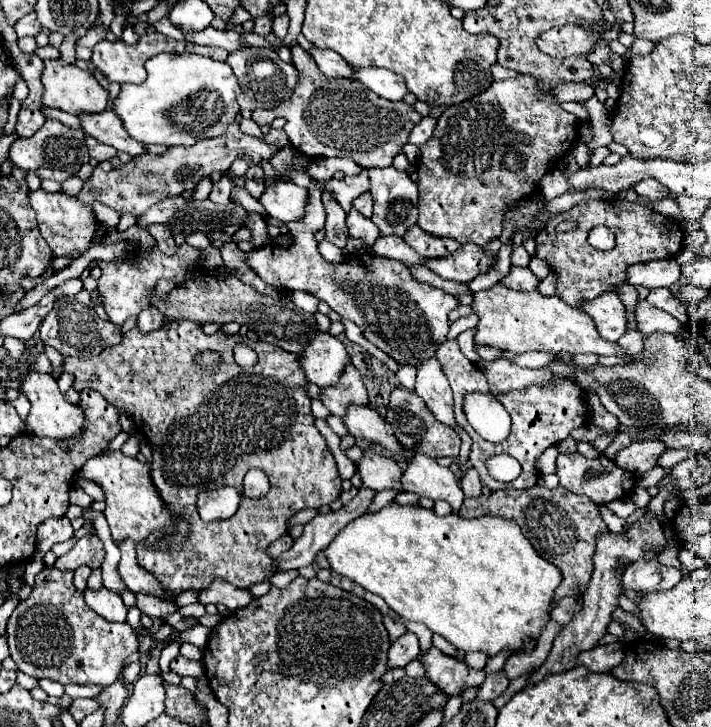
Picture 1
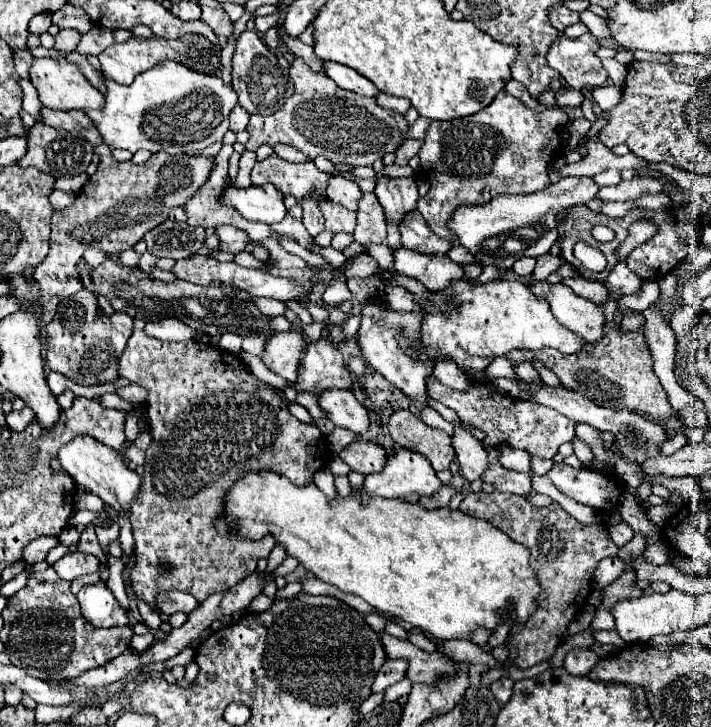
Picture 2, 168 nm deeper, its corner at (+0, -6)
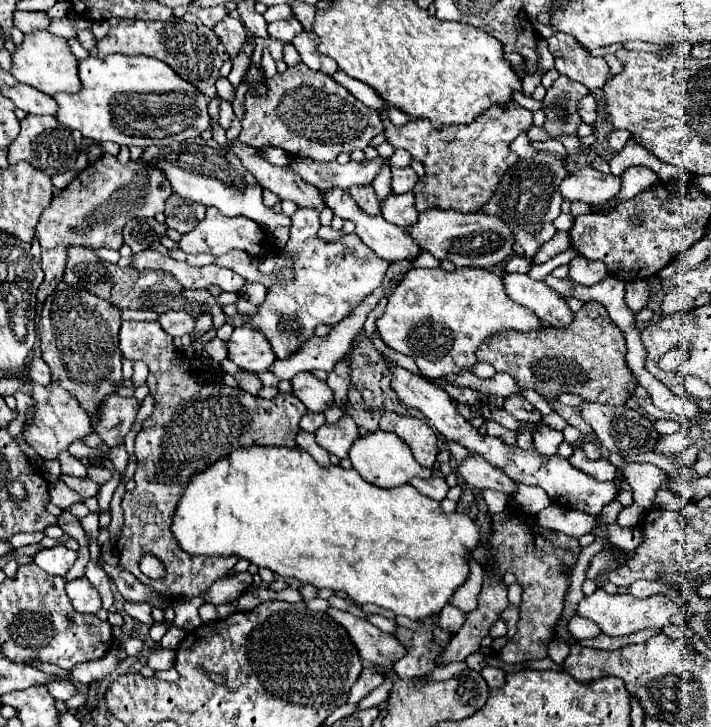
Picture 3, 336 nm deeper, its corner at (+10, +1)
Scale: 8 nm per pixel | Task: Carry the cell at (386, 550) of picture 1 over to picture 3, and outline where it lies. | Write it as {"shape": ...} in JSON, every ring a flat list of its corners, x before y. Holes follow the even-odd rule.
{"shape":[[250,447,250,449,236,449,228,459,220,459,216,465,212,465,212,467,208,467,208,471,204,471,204,473,200,473,200,475,194,475,194,479,190,479,190,483,188,483,188,487,186,487,186,491,184,491,184,497,180,499,180,503,178,503,178,507,176,507,176,515,174,515,174,523,172,523,172,533,176,535,176,539,180,539,180,547,184,549,184,551,188,551,188,553,192,553,192,555,232,555,232,553,236,553,238,557,244,557,244,559,248,559,250,563,254,563,254,565,258,565,258,567,268,567,268,569,272,569,274,573,278,573,280,577,294,577,294,579,298,579,300,583,312,583,312,585,316,585,316,587,326,587,326,589,332,589,332,591,342,591,342,593,346,593,348,597,352,597,356,603,360,603,360,605,364,605,364,603,374,603,374,605,380,605,380,607,384,607,384,609,390,609,394,615,406,615,406,617,410,617,410,619,428,619,428,617,438,617,440,615,440,611,442,611,442,607,444,605,448,605,450,601,452,601,452,595,454,595,454,591,460,587,460,585,464,585,466,583,466,579,468,579,468,575,470,575,470,555,472,555,472,551,478,547,478,543,480,543,480,527,466,515,466,513,462,513,462,511,454,511,454,513,444,513,442,509,440,509,440,503,438,501,434,501,434,499,430,499,430,497,426,497,426,495,422,495,422,493,418,493,412,485,400,485,400,487,392,487,392,489,382,489,382,487,376,487,376,485,372,485,372,483,368,483,368,481,364,481,364,479,360,479,360,475,358,475,358,471,354,471,354,469,342,469,340,465,332,465,332,467,328,467,328,469,324,469,324,467,318,467,318,463,304,451,304,449,288,449,288,447]]}

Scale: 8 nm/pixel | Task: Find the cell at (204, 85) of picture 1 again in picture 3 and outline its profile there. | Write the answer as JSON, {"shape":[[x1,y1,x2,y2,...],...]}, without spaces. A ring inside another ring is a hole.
{"shape":[[108,55,108,59,98,57,86,57,78,63,78,73,82,81,82,91,76,95,54,95,58,101,58,113,56,119,72,129,78,129,84,137,94,139,98,143,102,141,114,141,118,145,140,145,150,147,168,141,186,141,190,137,198,137,210,127,208,117,208,103,210,99,200,93,192,83,182,79,176,71,172,71,168,65,164,65,160,59,152,57,126,57,126,55]]}

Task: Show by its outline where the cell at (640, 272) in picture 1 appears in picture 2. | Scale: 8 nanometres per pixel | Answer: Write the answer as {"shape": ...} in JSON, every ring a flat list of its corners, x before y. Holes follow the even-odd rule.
{"shape":[[618,262,614,270,604,280,604,286,614,294,634,294,640,288,642,280,626,266,626,262]]}

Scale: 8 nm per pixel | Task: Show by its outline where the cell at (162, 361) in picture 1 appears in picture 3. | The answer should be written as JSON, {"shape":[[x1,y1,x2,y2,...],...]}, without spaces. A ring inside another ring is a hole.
{"shape":[[122,321,120,339,124,359,144,361,148,365,148,387,150,395,154,397,154,411,142,423,142,431,136,437,136,487,134,491,126,491,122,497,124,527,116,543,120,563,138,581,152,585,166,597,204,595,214,581,232,571,238,555,222,555,212,559,190,555,172,535,170,527,176,505,182,499,190,477,206,471,218,459,228,457,240,447,258,445,294,449,296,435,300,433,300,419,306,413,306,407,294,395,278,395,276,401,266,401,246,393,242,387,198,381,198,367,190,363,190,357,174,347,172,335,168,335,156,321],[144,553,154,553,164,561,168,571,164,579,150,581,138,569]]}

